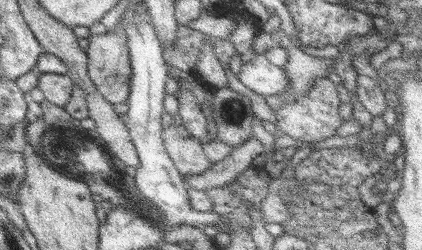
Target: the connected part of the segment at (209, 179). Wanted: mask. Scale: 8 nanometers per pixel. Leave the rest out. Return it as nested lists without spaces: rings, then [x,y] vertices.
[[[250,136],[246,141],[231,148],[222,160],[210,164],[204,172],[194,174],[194,176],[184,176],[183,180],[187,187],[197,191],[227,186],[230,182],[234,182],[234,178],[246,169],[252,159],[262,151],[260,142]]]

